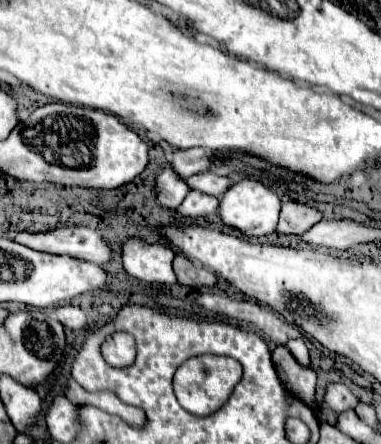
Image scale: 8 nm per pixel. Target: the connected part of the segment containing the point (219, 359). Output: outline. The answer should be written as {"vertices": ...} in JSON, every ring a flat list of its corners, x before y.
{"vertices":[[197,356,197,358,189,358,177,372,175,372,175,380,173,380,173,388,175,388,175,396,179,400,179,404,195,414,195,416,209,416,213,414,217,408,221,408,227,398,231,396,233,388,237,386,237,382,241,380,243,368,237,360,227,358,227,356]]}

